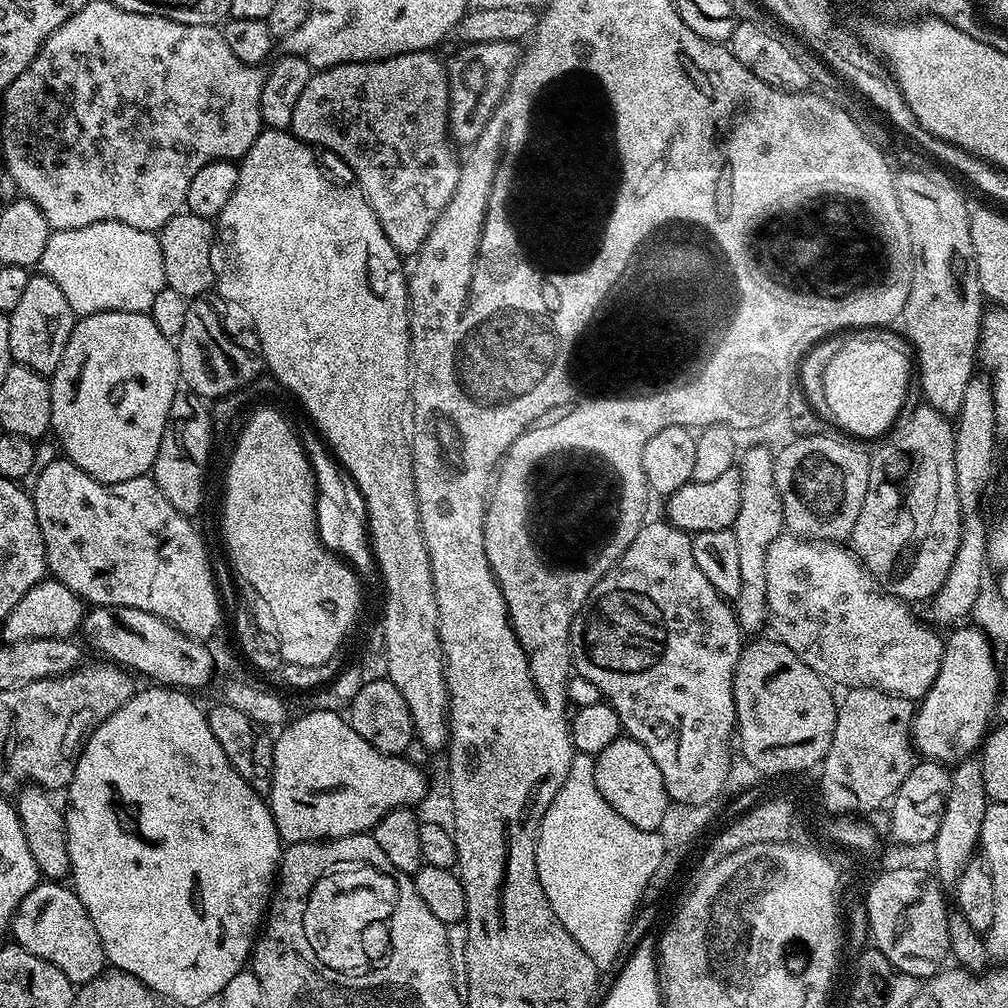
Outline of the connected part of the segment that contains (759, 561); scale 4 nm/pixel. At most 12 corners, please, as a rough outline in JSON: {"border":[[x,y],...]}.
{"border":[[743,449],[734,531],[744,634],[768,624],[766,554],[785,531],[773,453]]}

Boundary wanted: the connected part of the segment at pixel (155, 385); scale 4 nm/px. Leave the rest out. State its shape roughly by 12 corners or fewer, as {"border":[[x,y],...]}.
{"border":[[148,312],[79,317],[50,383],[59,451],[151,473],[182,381]]}

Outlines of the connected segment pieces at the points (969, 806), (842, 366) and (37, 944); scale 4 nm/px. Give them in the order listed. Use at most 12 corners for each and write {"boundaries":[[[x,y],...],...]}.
{"boundaries":[[[979,759],[951,769],[930,845],[941,885],[974,859],[989,803]],[[844,340],[826,366],[828,416],[880,436],[908,396],[908,360]],[[41,882],[12,917],[15,943],[74,986],[106,968],[75,891]]]}

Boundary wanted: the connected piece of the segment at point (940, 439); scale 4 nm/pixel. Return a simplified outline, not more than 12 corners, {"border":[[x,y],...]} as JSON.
{"border":[[919,406],[868,465],[851,551],[931,601],[958,554],[953,421]]}

